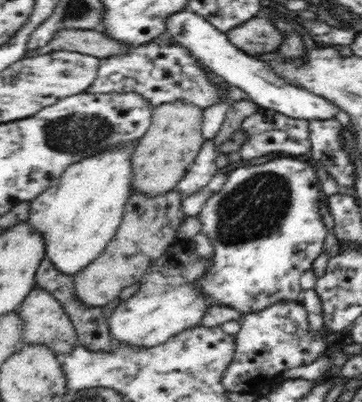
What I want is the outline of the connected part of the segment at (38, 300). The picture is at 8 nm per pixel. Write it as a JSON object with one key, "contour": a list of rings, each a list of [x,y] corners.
{"contour":[[[34,288],[29,295],[22,301],[22,304],[16,309],[20,314],[20,321],[24,323],[24,332],[22,332],[22,346],[24,345],[44,345],[56,355],[69,354],[78,345],[78,336],[72,321],[62,308],[62,305],[56,300],[56,297],[47,290]]]}

